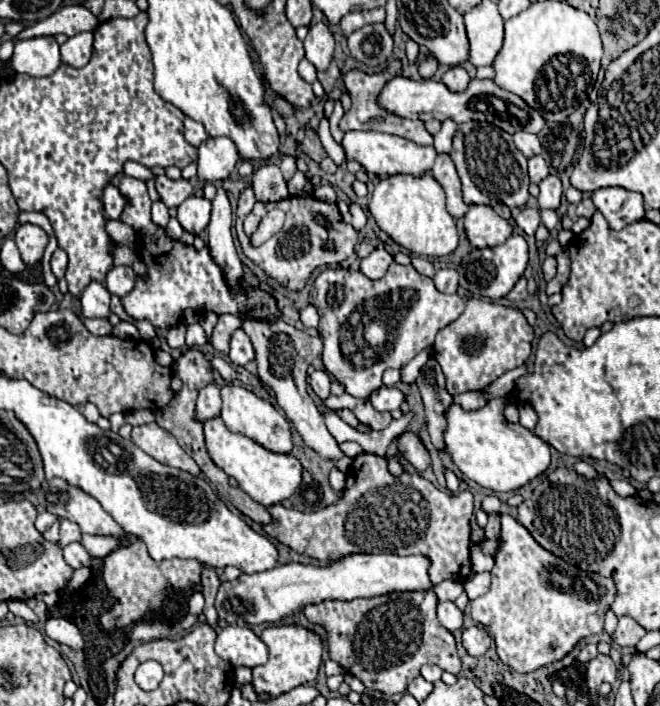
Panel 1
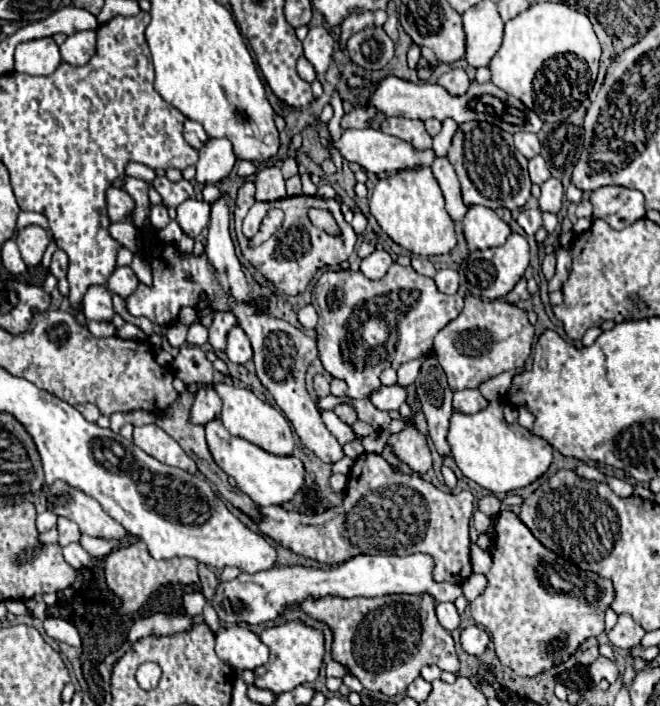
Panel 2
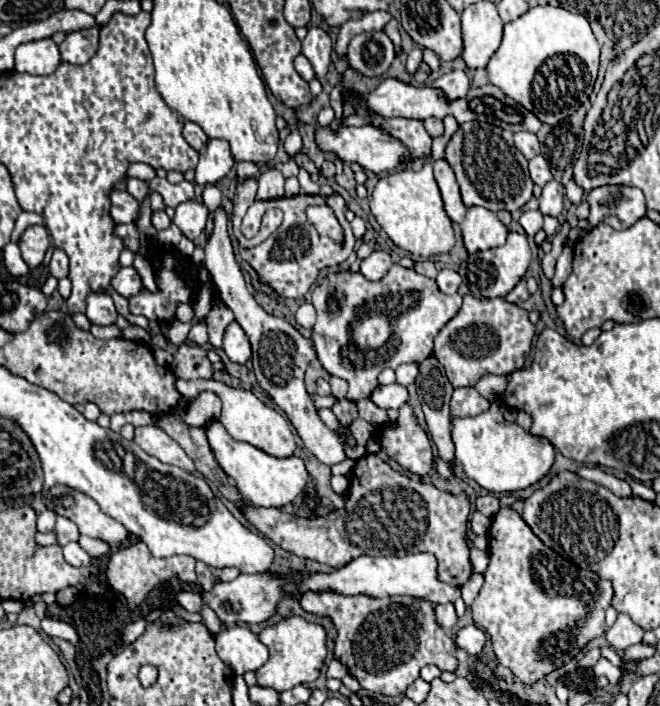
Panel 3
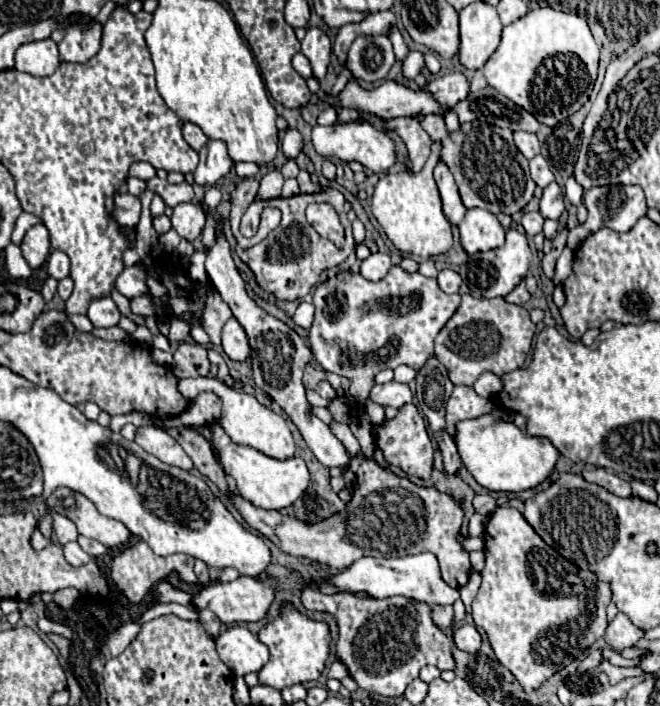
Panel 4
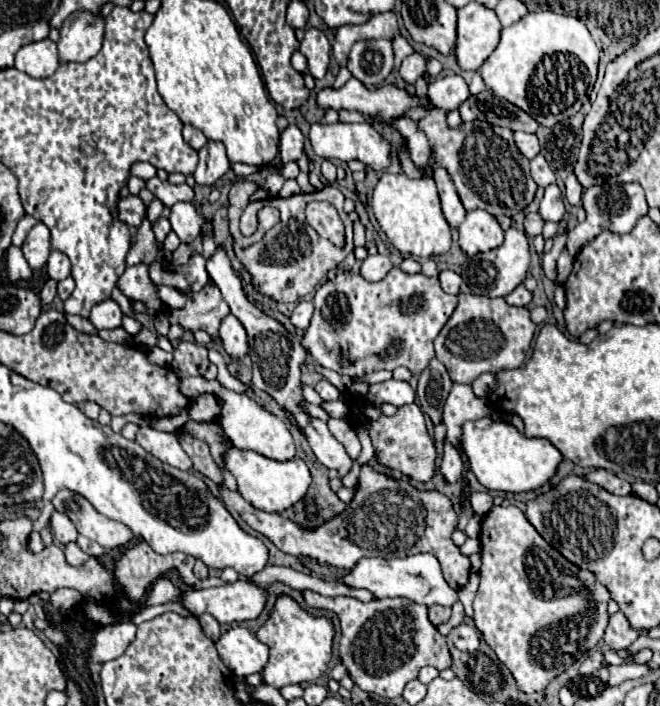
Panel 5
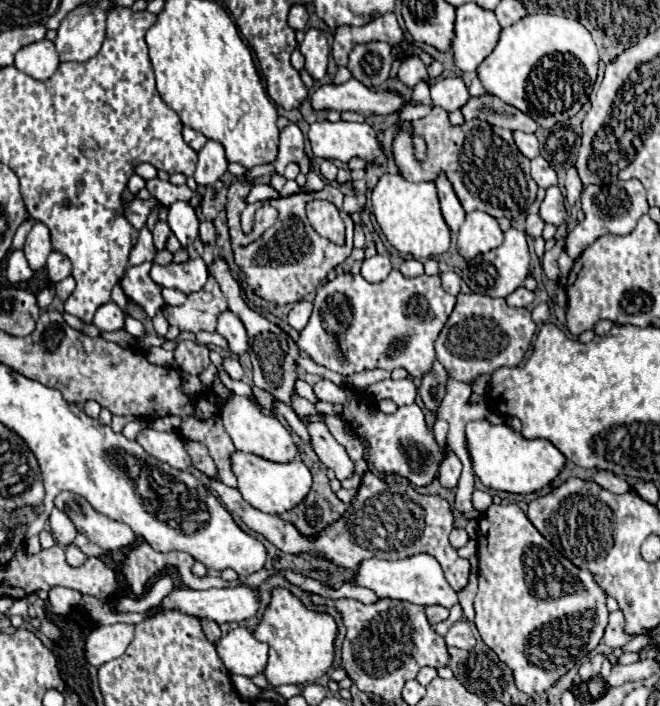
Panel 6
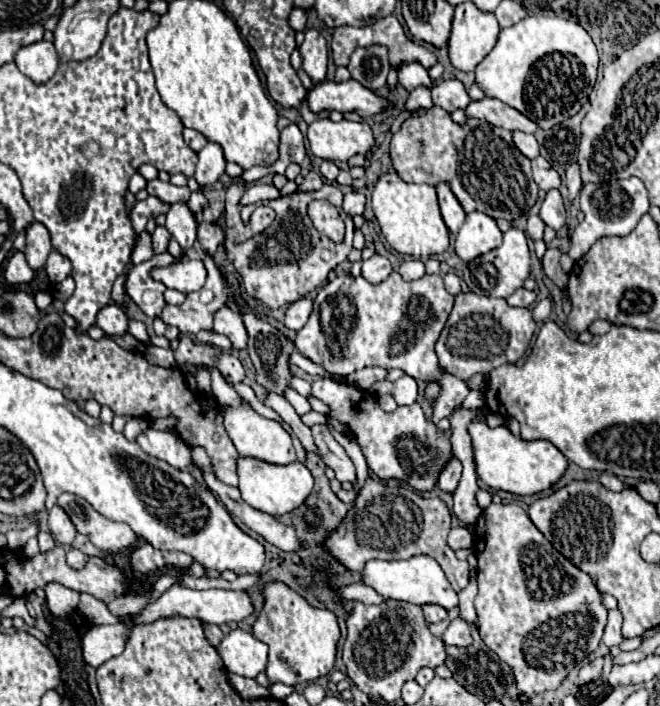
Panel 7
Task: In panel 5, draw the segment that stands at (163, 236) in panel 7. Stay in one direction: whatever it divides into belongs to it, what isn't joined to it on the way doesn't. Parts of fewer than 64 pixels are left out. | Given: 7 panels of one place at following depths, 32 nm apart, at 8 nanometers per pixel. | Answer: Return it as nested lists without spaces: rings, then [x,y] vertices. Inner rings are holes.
[[[160,216],[156,222],[154,222],[154,234],[156,234],[156,240],[158,240],[158,244],[162,244],[162,240],[164,240],[164,236],[170,232],[170,222],[164,218],[164,216]]]

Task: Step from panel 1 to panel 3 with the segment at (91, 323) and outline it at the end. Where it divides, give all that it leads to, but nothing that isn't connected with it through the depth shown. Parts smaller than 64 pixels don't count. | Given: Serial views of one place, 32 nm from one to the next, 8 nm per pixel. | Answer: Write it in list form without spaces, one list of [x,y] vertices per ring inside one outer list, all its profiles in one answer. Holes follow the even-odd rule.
[[[92,324],[90,326],[90,332],[92,336],[96,338],[118,338],[120,336],[120,330],[112,324],[112,326],[98,326],[98,324]]]

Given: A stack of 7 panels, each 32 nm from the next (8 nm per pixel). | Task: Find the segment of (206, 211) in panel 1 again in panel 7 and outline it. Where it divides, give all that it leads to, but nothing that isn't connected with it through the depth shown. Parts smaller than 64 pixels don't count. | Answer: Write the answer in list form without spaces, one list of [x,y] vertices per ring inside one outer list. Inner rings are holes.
[[[176,202],[168,210],[166,228],[172,234],[172,238],[178,240],[182,250],[188,250],[194,244],[194,240],[196,240],[198,222],[196,222],[194,212],[184,202]]]

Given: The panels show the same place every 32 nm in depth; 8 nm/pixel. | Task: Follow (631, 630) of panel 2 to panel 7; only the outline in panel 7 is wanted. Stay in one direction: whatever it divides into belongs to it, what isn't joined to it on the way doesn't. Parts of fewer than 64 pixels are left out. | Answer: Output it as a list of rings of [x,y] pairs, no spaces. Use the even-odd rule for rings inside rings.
[[[610,610],[602,642],[610,648],[610,646],[620,646],[624,640],[626,638],[622,636],[622,614],[620,614],[620,610]]]

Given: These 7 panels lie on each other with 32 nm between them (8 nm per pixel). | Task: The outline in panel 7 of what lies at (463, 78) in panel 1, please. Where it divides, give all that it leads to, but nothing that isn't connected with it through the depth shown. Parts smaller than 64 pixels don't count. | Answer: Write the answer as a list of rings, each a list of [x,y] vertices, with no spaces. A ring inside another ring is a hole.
[[[452,78],[452,80],[434,82],[432,100],[436,106],[444,108],[446,112],[454,112],[458,108],[466,108],[470,102],[470,96],[468,96],[464,84],[460,80]]]

